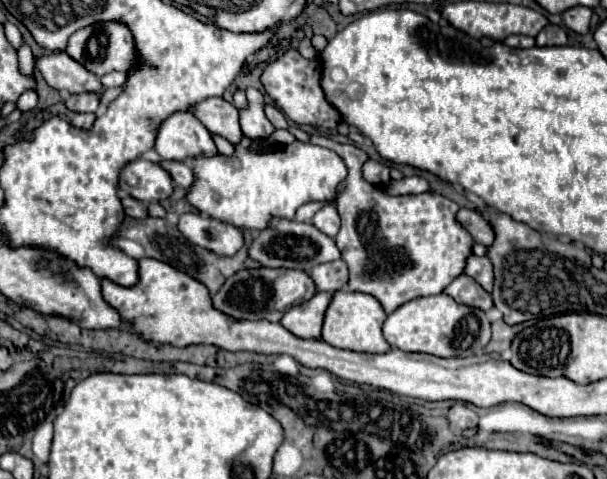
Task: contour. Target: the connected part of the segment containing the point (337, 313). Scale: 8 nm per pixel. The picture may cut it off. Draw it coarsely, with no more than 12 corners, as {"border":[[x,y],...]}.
{"border":[[335,292],[321,338],[335,348],[383,354],[383,306]]}

